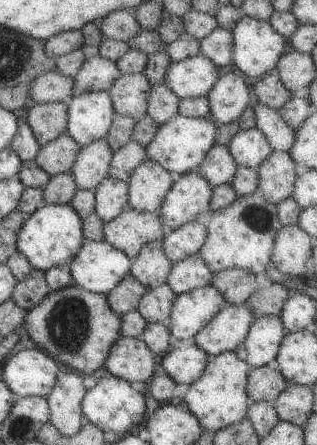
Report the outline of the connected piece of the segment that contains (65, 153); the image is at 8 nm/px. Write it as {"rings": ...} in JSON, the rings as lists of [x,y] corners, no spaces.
{"rings":[[[66,133],[39,147],[33,161],[50,176],[66,173],[74,162],[79,146]]]}

